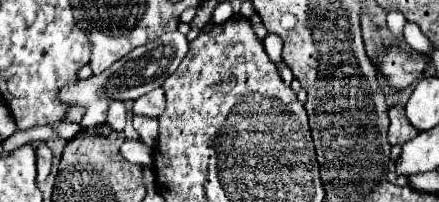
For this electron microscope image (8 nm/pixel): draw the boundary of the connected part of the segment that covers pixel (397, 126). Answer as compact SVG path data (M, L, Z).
M394 106L388 110L388 116L390 116L390 130L388 130L388 142L392 146L396 144L406 144L408 140L412 140L418 130L414 130L410 126L410 122L406 120L406 114L404 114L404 108L402 106Z

